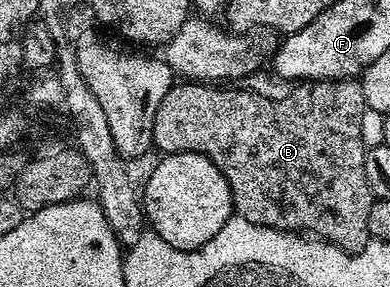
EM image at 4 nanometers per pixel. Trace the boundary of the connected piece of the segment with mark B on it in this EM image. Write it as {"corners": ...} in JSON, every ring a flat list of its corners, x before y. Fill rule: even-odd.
{"corners":[[348,78,345,80,308,80,294,85,295,88,288,96,280,100,270,100,267,96,258,96,255,92,238,92,235,86,212,86,207,82,179,82,171,87,169,94,161,98,161,102,155,111,153,122,152,145,160,148,160,153,172,152,196,152,205,158,209,158,221,170,221,174,227,180,231,191,231,202,234,211,243,216,249,222,260,224,266,228,277,228,280,232,294,232,296,234,314,234,322,238,328,244,336,244,345,251,361,252,372,239,369,230,369,210,373,203,373,197,369,190,369,182,365,178,365,143,363,144,363,112,368,111,363,93,363,85,358,79]]}

